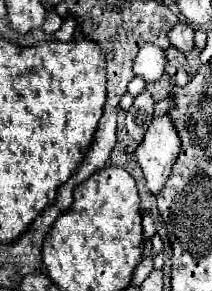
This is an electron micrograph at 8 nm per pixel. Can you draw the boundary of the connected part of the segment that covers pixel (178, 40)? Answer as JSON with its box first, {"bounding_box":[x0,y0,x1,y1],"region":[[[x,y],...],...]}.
{"bounding_box":[170,23,196,53],"region":[[[178,23],[170,33],[170,41],[172,45],[182,51],[182,53],[188,53],[194,49],[194,33],[196,33],[196,27],[194,25],[188,25],[188,23]]]}

